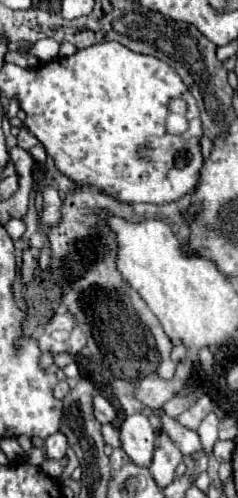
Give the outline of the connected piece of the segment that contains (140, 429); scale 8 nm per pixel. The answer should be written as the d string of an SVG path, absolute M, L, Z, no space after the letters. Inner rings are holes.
M144 414L126 416L118 428L122 450L130 456L134 464L148 466L154 448L154 428Z

